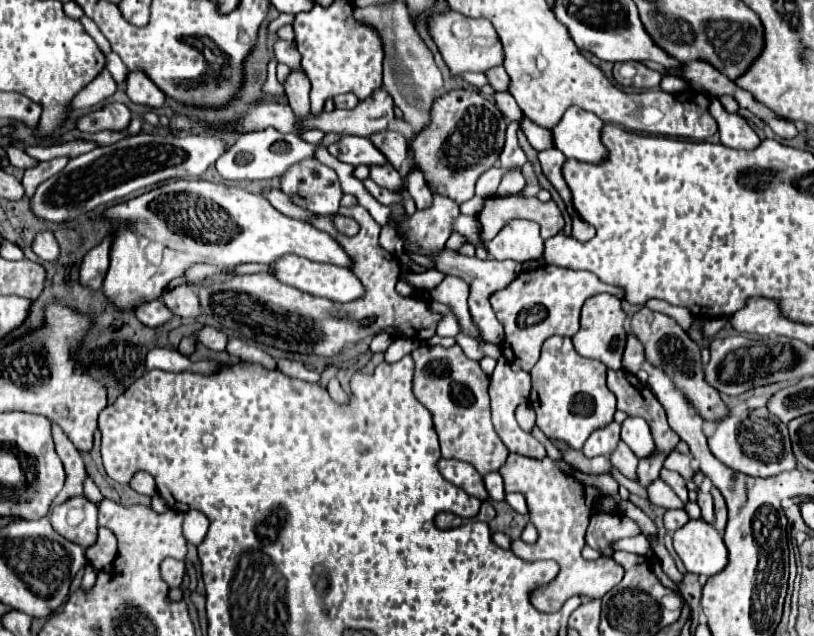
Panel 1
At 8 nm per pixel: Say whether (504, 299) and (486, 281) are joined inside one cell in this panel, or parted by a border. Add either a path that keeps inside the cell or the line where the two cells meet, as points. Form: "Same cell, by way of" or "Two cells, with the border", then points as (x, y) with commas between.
Two cells, with the border (501, 346), (504, 338), (504, 328), (495, 316), (489, 298), (492, 293), (505, 289), (512, 281), (515, 281), (523, 270)

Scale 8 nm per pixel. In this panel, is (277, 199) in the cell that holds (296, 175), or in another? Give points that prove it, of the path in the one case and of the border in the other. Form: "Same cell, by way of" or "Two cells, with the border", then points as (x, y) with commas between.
Two cells, with the border (281, 190), (284, 193), (286, 193), (286, 195), (296, 205), (299, 205), (300, 207), (307, 209), (308, 211), (317, 213), (317, 216)

